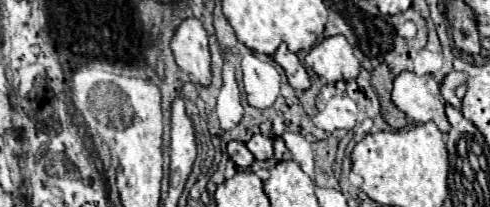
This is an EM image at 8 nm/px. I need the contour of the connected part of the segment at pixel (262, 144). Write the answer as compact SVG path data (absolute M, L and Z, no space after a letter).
M253 135L247 143L247 149L253 153L253 157L257 161L265 161L273 155L273 141L269 137L263 137L263 135Z

